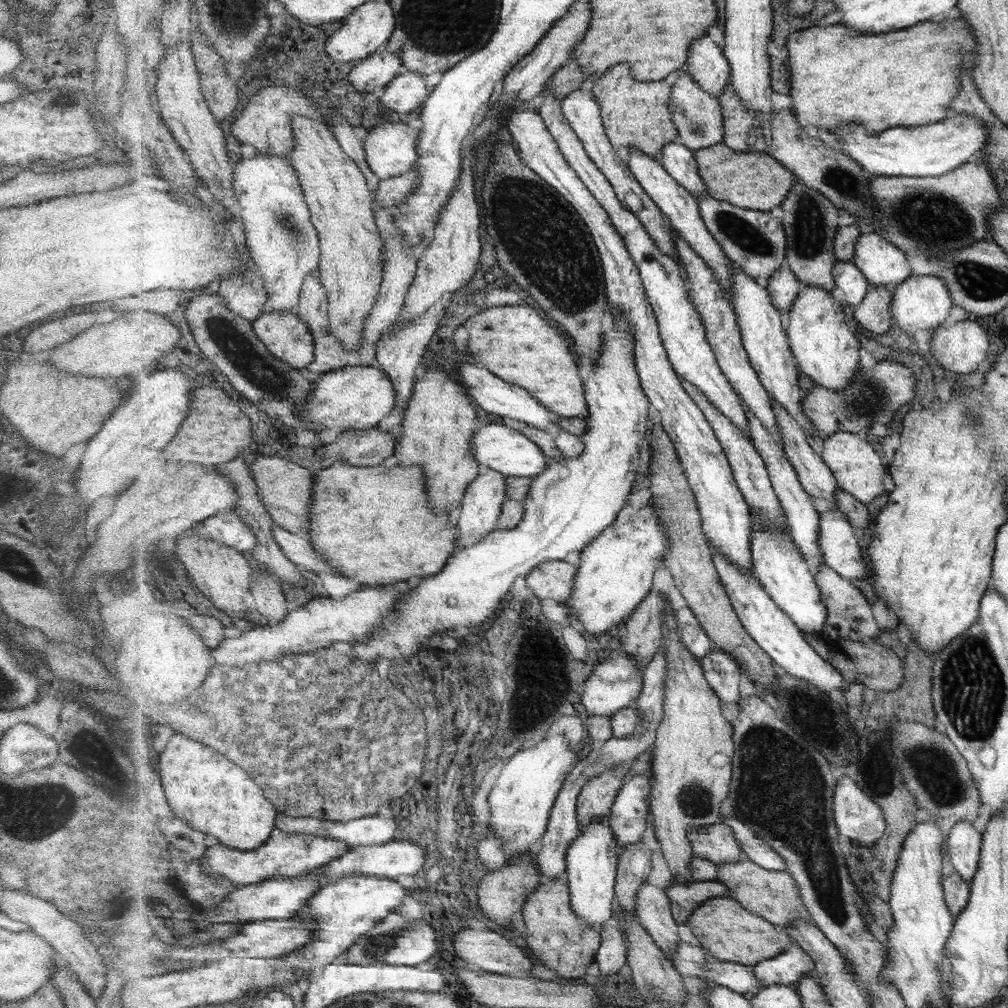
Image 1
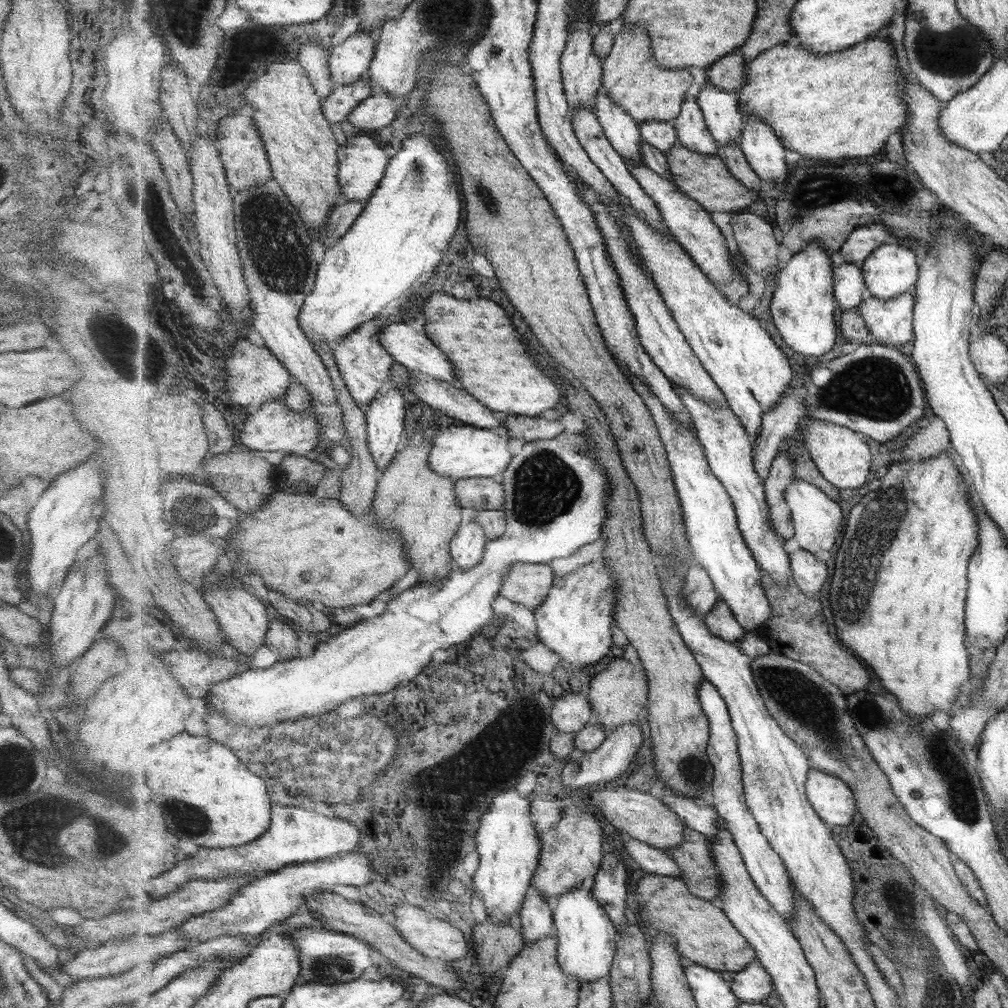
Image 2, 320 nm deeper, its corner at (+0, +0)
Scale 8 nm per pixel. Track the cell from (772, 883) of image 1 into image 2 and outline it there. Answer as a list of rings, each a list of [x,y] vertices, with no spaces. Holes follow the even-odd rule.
[[[684,830],[684,841],[664,850],[679,865],[681,880],[688,883],[689,890],[699,898],[718,903],[723,894],[724,882],[720,870],[716,868],[716,859],[712,855],[712,841],[704,834]]]

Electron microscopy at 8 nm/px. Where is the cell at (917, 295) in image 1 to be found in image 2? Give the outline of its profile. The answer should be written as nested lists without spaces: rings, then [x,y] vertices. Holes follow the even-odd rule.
[[[913,292],[885,301],[870,297],[858,308],[875,342],[898,347],[915,338],[914,311],[917,298]]]

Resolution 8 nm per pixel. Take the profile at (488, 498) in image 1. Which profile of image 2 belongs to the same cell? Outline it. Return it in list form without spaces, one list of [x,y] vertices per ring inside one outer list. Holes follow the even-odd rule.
[[[467,519],[453,537],[450,550],[461,570],[472,570],[484,559],[488,535],[480,522]]]

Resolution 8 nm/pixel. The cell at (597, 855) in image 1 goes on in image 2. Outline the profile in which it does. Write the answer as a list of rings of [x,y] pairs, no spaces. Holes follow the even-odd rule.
[[[584,884],[575,890],[560,894],[549,900],[553,911],[556,937],[560,943],[558,953],[560,967],[580,979],[580,983],[595,982],[598,978],[609,977],[612,972],[619,931],[605,912],[599,899],[592,894],[591,884]]]

